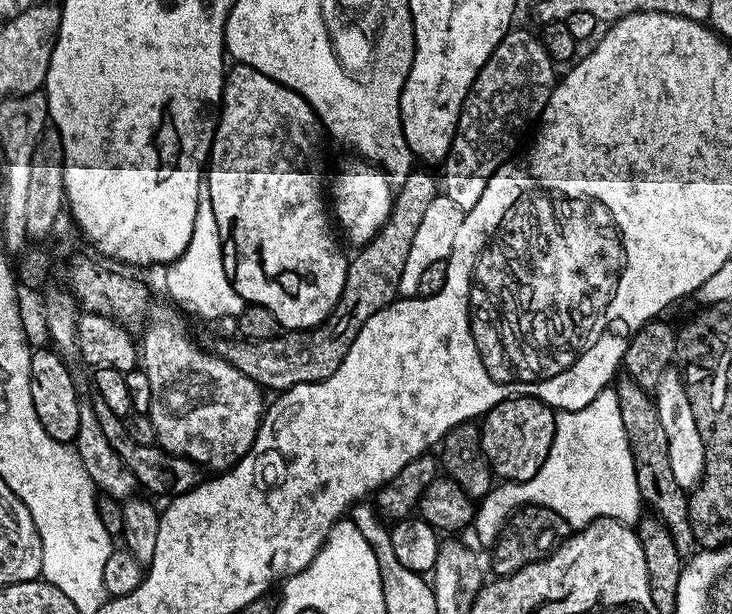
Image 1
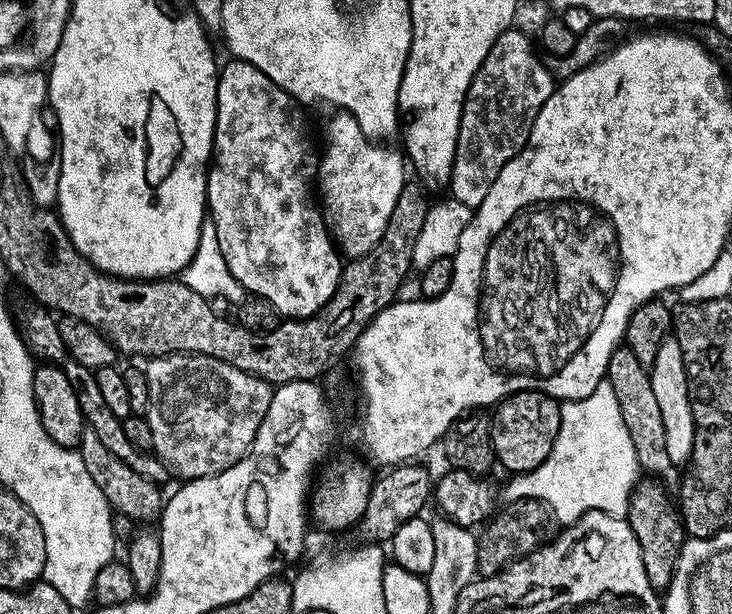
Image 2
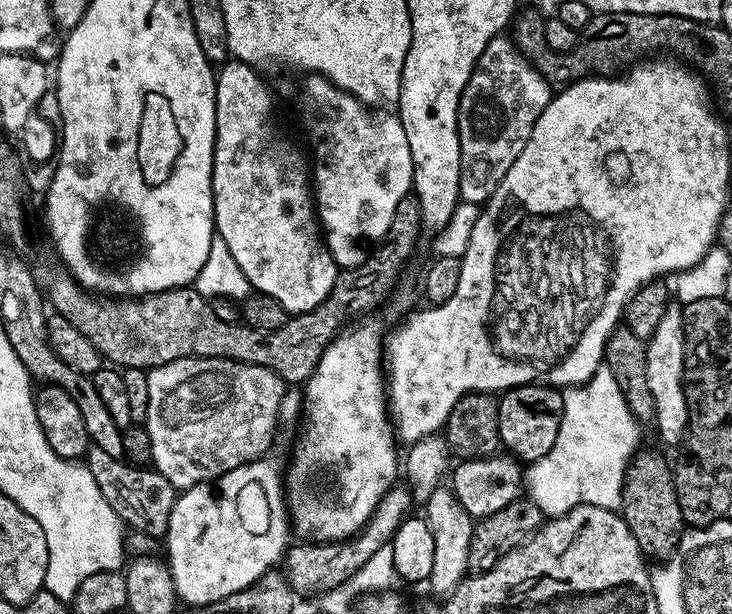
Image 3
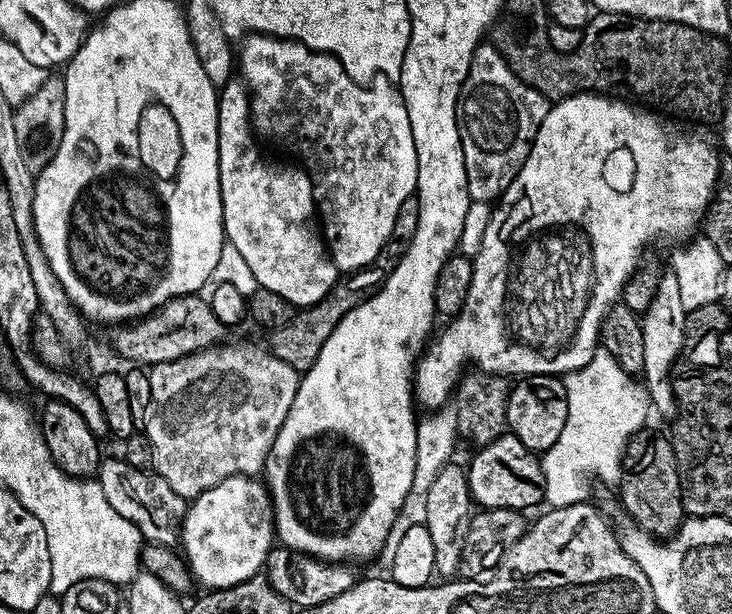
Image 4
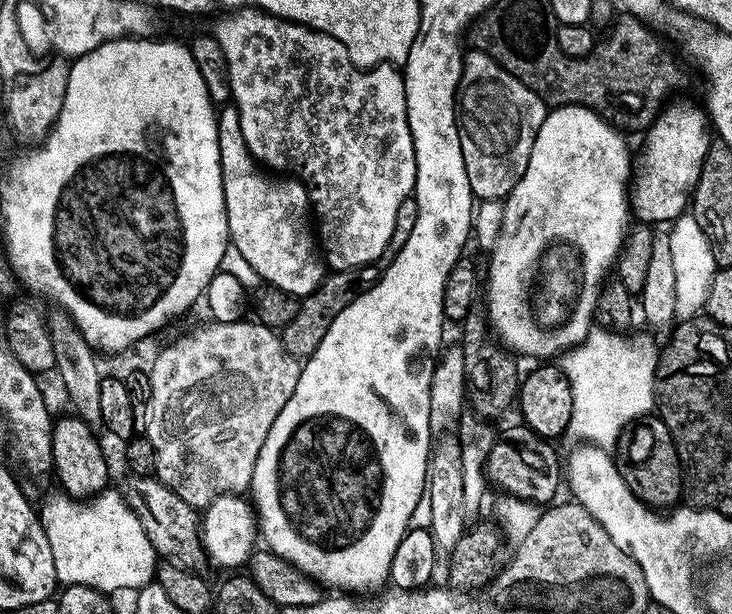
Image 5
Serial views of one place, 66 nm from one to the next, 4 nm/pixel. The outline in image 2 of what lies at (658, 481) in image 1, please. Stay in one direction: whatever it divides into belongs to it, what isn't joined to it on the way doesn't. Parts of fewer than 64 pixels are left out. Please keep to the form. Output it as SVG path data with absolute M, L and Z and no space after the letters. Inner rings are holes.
M621 346L610 356L606 383L614 389L618 410L622 410L622 422L626 422L636 461L640 463L640 472L659 480L665 486L672 486L678 480L678 465L670 462L670 454L666 451L666 429L648 373L646 365L634 358L634 350Z

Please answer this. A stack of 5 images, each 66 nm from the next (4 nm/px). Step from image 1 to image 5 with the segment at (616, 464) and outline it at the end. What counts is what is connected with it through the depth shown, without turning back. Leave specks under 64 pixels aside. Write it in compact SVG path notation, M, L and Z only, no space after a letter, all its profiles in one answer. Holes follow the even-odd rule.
M599 326L593 327L588 337L575 348L569 348L559 357L558 367L566 374L572 387L574 410L570 425L570 436L576 442L595 444L598 448L612 450L624 429L653 411L656 403L656 362L657 353L652 353L652 348L642 341L636 340L633 344L626 341L615 332Z

